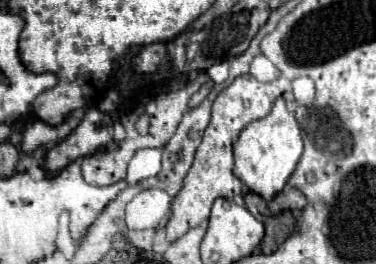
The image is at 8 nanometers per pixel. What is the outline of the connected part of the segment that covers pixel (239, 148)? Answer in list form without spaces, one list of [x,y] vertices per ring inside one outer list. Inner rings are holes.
[[[276,99],[270,113],[262,119],[252,121],[248,127],[242,129],[234,143],[234,175],[254,193],[262,195],[264,199],[274,199],[284,185],[288,183],[290,175],[296,169],[296,163],[302,157],[302,135],[294,113],[286,109],[284,99]]]

